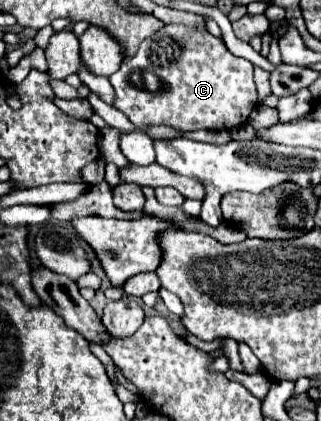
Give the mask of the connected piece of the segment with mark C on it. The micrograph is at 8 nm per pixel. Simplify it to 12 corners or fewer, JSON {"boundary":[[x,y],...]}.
{"boundary":[[165,24],[111,74],[137,128],[231,130],[253,64]]}

